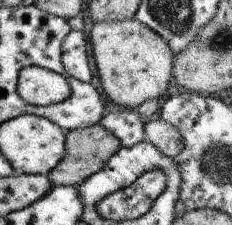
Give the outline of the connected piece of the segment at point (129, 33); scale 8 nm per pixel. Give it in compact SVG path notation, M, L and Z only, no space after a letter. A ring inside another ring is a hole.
M136 18L94 22L91 47L106 97L125 109L139 107L147 100L159 99L169 87L171 69L175 69L169 46L162 35Z

